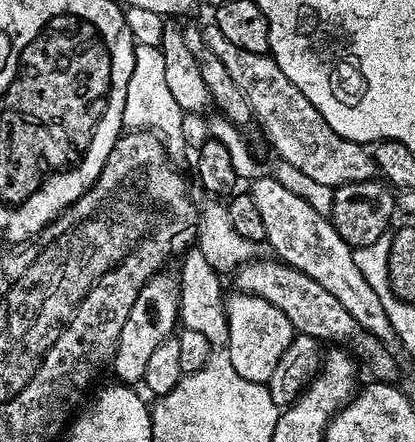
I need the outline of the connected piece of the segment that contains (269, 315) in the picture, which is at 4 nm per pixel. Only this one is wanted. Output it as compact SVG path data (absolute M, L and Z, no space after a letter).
M243 291L233 294L226 301L230 363L234 363L234 371L238 371L242 379L267 383L270 375L274 375L274 367L278 367L278 359L282 359L282 351L290 347L294 336L292 324L274 303Z

